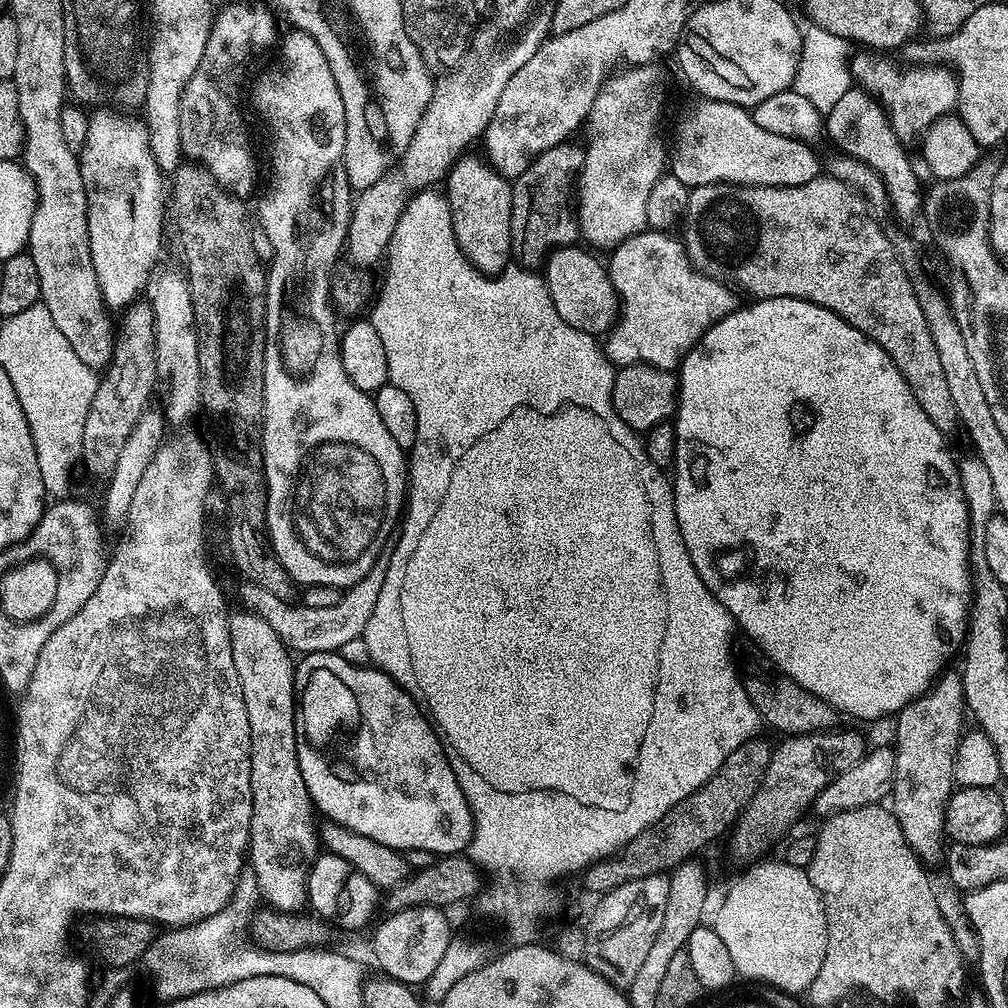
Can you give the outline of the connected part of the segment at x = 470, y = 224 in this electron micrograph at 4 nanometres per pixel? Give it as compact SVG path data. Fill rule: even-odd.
M465 154L448 170L446 199L452 215L454 238L460 252L475 268L486 276L495 277L509 267L512 260L510 214L512 213L512 186L499 176L491 164L472 154Z

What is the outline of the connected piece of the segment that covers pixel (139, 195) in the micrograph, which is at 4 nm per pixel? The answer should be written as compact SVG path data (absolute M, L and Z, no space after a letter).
M112 106L97 107L89 115L86 142L78 154L88 199L90 258L94 262L94 274L98 274L104 303L112 310L125 309L145 291L148 278L157 267L160 239L164 236L164 212L166 216L166 180L150 150L148 126L139 115L127 116L124 112L127 111Z

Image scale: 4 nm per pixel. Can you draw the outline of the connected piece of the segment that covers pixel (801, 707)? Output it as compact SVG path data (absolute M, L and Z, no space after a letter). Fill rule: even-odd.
M759 659L748 660L742 664L742 679L754 710L758 710L761 721L767 727L769 724L774 731L784 732L780 734L785 737L802 736L809 732L823 732L837 727L838 713L835 708L822 702L822 698L810 694L810 690L802 690L802 686L798 686L798 682L777 672L771 660Z

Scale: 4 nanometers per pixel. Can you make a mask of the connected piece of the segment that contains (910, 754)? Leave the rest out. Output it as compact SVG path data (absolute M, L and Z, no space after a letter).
M945 671L925 692L896 716L895 766L890 785L890 811L902 828L903 837L923 863L934 862L944 854L945 810L955 787L953 758L964 730L964 691L957 671Z

